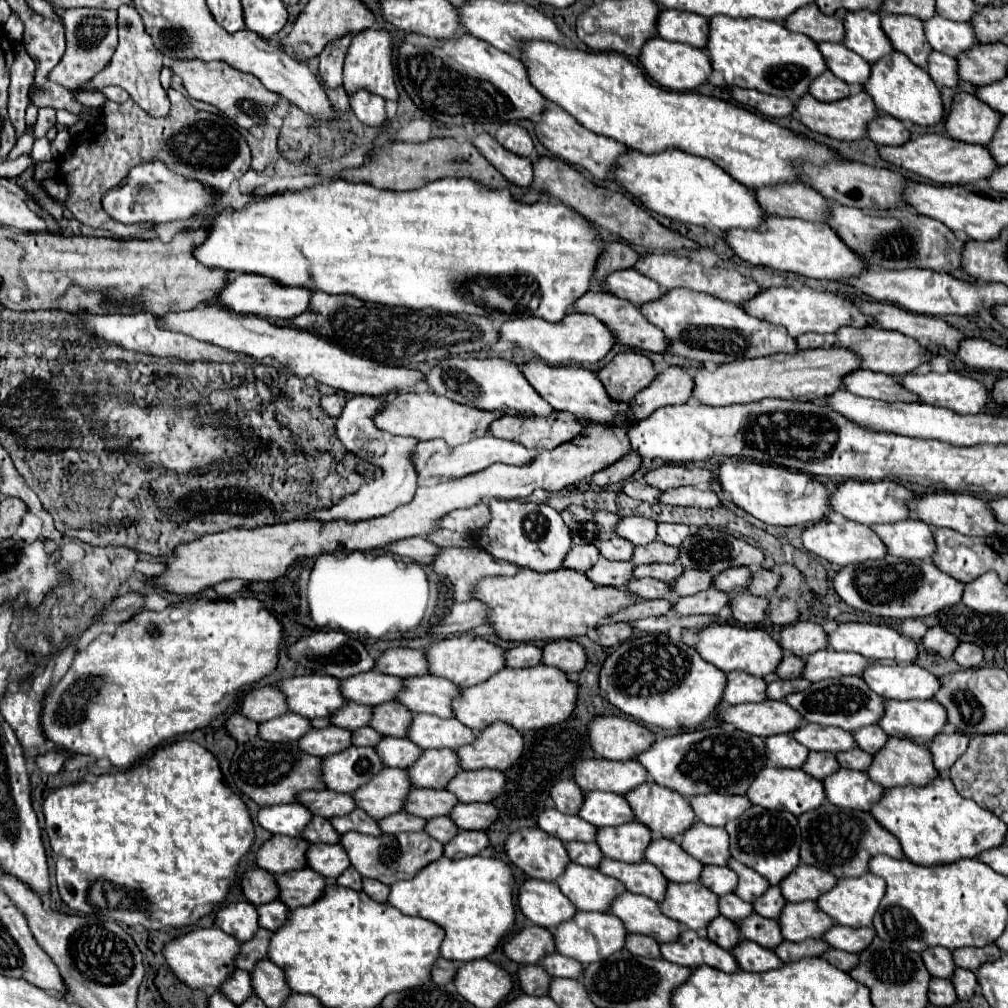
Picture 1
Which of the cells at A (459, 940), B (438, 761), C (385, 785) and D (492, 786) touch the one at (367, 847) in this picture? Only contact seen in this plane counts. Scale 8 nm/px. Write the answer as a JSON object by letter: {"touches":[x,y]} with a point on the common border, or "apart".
{"A":{"touches":[418,871]},"B":"apart","C":"apart","D":"apart"}

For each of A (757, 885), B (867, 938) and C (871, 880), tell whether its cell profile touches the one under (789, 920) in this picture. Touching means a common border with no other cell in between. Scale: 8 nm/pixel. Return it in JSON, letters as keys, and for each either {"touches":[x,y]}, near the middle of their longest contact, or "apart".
{"A":"apart","B":{"touches":[828,930]},"C":{"touches":[824,912]}}

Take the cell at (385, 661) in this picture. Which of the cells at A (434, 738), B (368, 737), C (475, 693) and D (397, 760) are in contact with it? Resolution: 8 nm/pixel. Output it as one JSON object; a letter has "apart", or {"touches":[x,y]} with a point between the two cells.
{"A":"apart","B":"apart","C":"apart","D":"apart"}

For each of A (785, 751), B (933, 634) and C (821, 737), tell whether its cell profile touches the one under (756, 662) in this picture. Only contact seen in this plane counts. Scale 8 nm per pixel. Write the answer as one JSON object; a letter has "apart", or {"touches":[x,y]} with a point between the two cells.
{"A":"apart","B":"apart","C":"apart"}

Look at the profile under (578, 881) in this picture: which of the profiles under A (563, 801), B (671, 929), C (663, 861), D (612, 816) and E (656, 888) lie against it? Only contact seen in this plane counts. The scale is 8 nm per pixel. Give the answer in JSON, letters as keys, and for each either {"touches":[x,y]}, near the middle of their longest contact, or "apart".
{"A":"apart","B":{"touches":[614,900]},"C":"apart","D":"apart","E":{"touches":[612,876]}}

